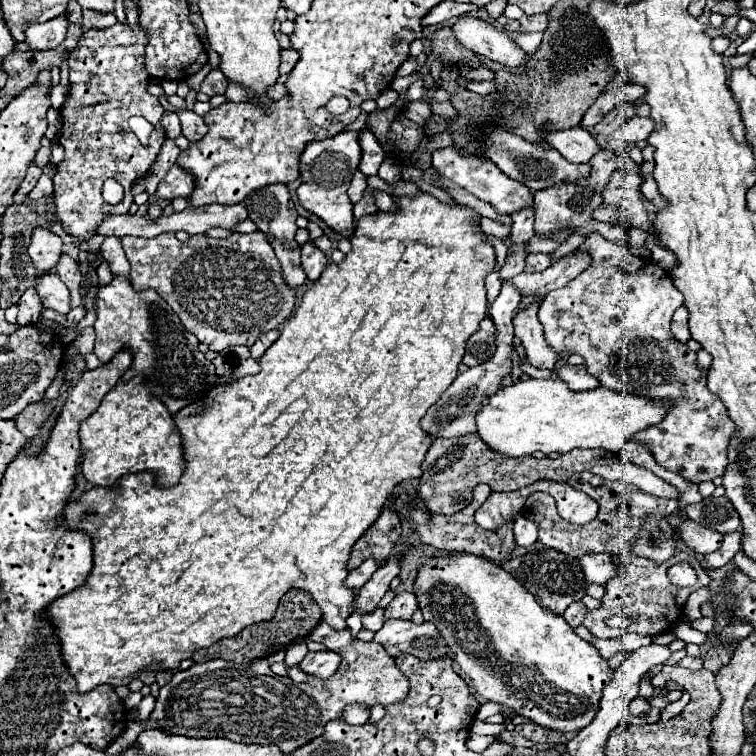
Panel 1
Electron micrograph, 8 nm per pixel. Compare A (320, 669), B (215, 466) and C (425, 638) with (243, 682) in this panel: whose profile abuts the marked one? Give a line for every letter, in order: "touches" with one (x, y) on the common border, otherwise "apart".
A: touches (337, 667)
B: touches (331, 626)
C: touches (383, 648)

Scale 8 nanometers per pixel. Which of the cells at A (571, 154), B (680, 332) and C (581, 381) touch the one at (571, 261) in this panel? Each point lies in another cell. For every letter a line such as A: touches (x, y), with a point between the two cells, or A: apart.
A: apart
B: apart
C: apart

